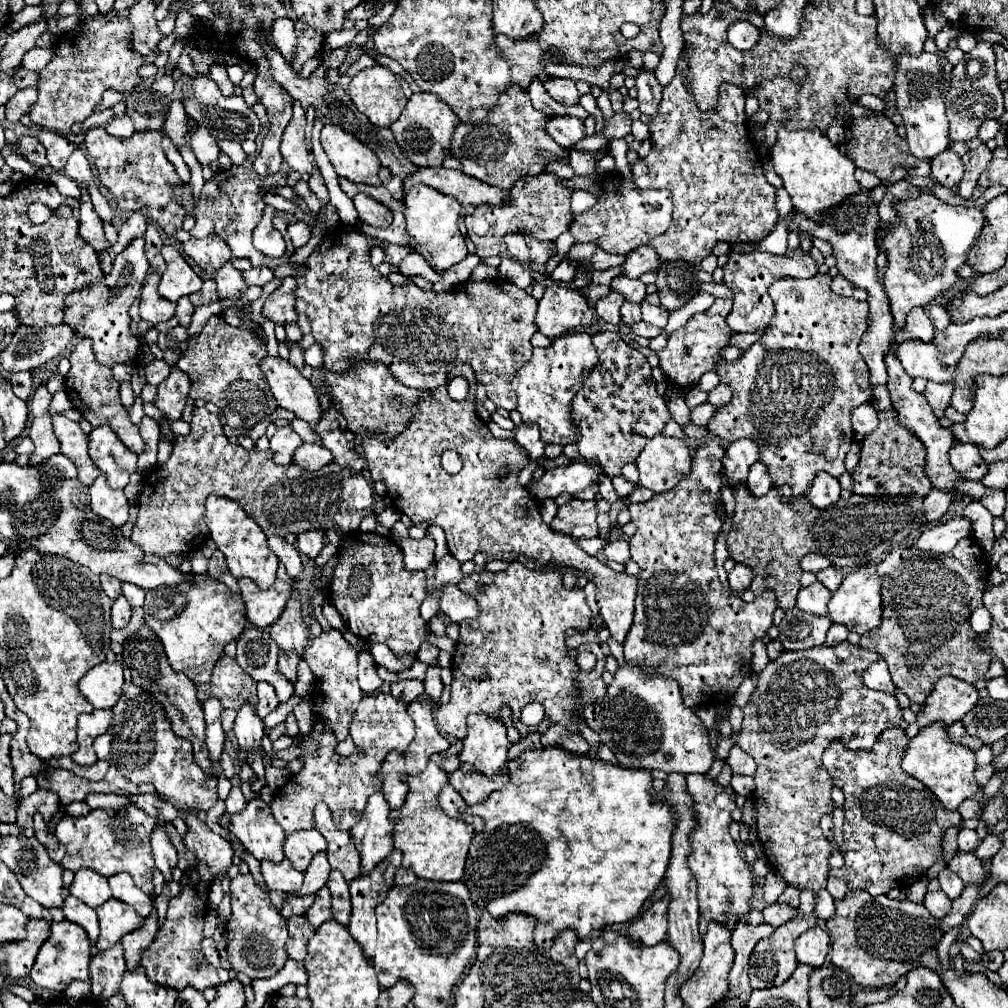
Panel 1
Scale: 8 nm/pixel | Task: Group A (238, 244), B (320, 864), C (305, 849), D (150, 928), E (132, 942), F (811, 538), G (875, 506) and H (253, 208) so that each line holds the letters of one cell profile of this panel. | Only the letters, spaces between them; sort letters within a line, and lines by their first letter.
A H
B
C
D E
F G

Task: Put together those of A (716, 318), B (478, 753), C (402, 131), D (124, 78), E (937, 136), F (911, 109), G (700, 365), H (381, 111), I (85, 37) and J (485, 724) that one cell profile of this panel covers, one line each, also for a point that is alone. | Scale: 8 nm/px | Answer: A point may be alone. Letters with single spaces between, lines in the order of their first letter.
A G
B J
C
D I
E F
H

